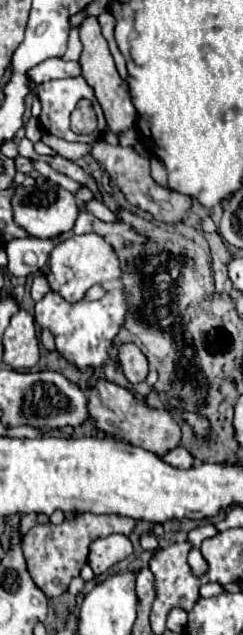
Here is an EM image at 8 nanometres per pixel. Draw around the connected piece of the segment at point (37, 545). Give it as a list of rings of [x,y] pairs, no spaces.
[[[73,513],[67,515],[61,525],[35,525],[29,529],[29,533],[23,537],[25,545],[25,559],[27,559],[27,569],[37,583],[39,589],[47,597],[59,597],[67,591],[71,579],[73,579],[73,569],[75,577],[79,575],[81,567],[87,563],[87,553],[89,545],[93,541],[91,535],[99,537],[109,537],[113,533],[119,535],[129,535],[135,527],[135,519],[131,517],[119,517],[119,515],[95,515],[95,513]]]

